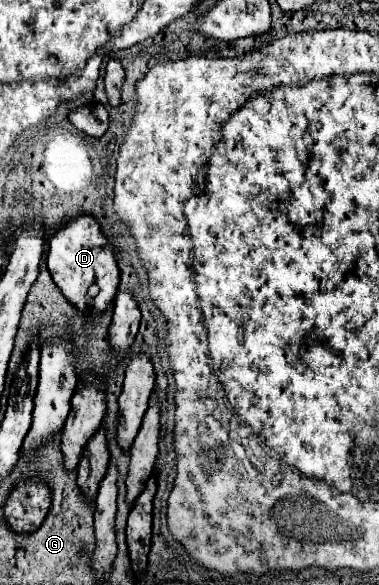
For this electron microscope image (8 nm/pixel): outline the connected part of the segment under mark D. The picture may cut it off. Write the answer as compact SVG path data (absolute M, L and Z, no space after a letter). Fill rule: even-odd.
M78 216L64 224L50 240L48 270L60 288L62 296L80 312L106 312L114 306L114 296L118 290L118 266L114 258L112 242L102 234L100 224L92 216ZM96 284L98 294L90 296L88 288Z

